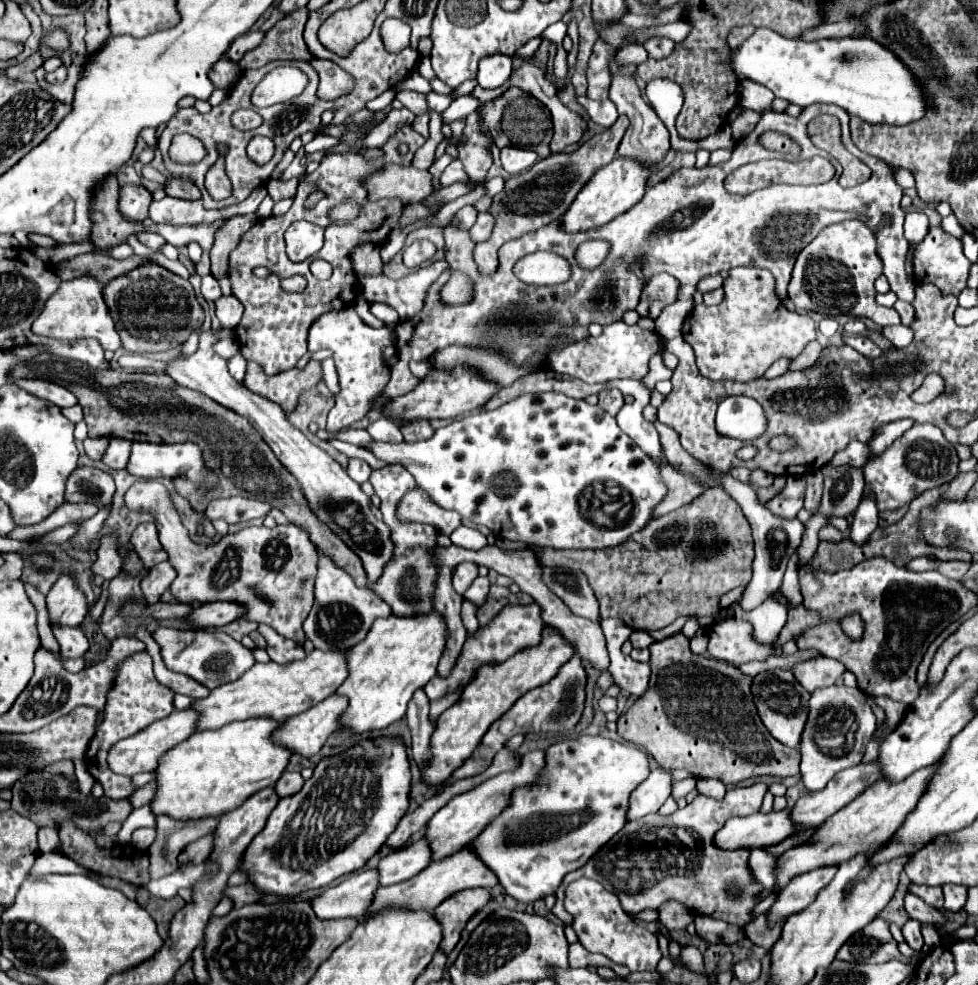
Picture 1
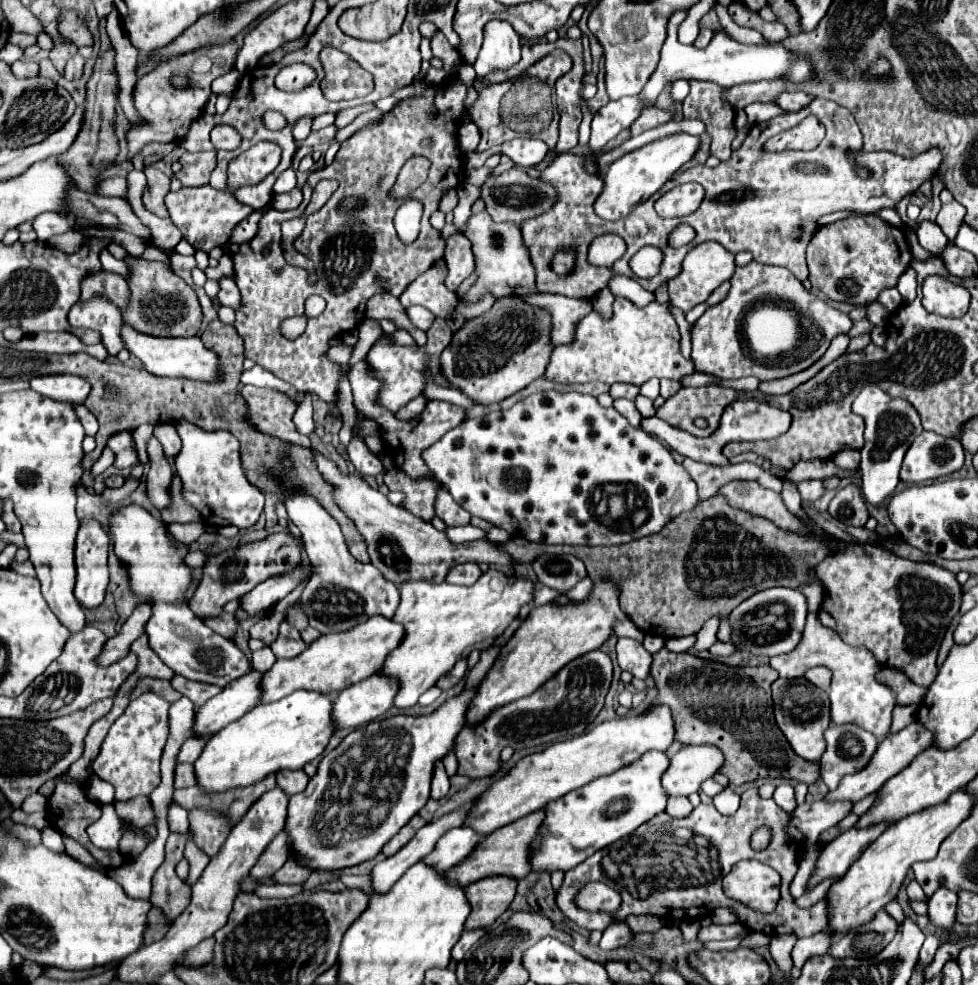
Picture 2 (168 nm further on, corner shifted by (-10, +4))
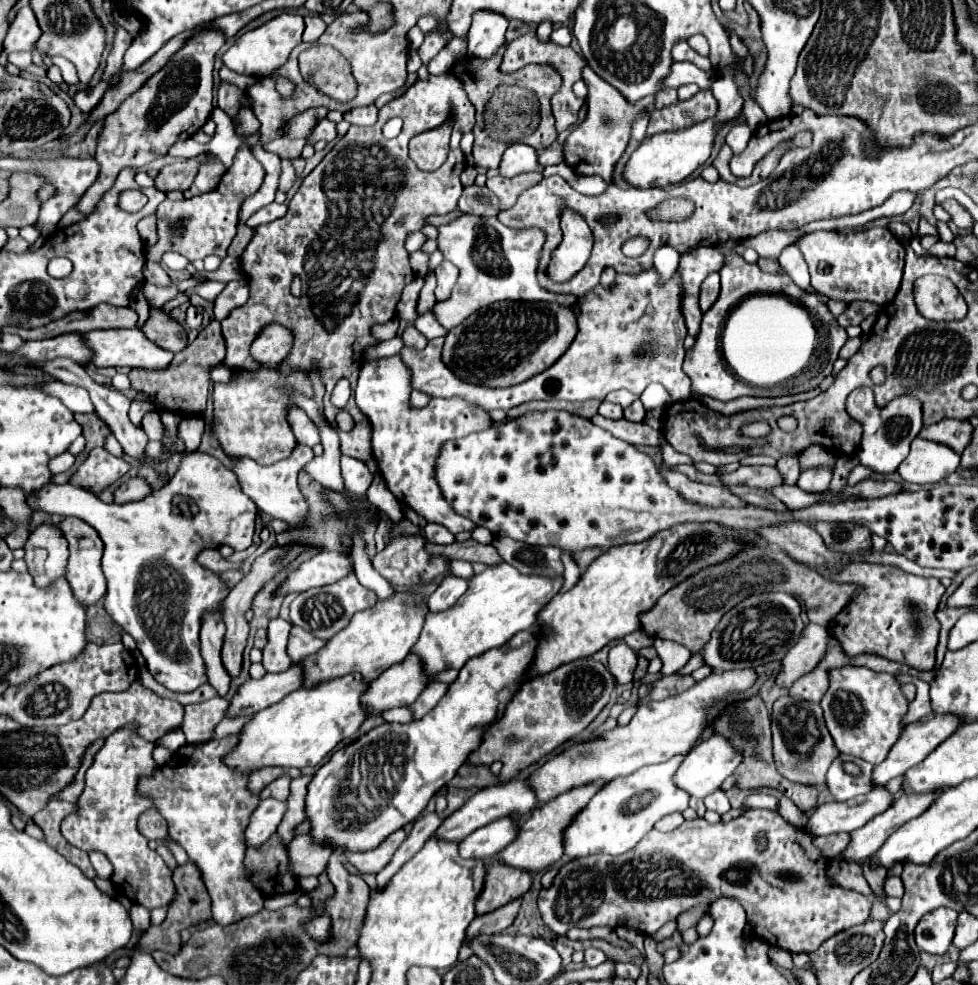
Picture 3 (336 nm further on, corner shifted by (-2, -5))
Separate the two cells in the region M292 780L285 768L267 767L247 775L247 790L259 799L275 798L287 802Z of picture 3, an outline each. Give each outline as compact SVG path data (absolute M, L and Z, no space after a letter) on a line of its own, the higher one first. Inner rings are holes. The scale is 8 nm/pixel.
M267 767L247 775L247 790L253 796L259 796L262 789L277 780L286 769L281 767Z
M287 772L282 773L277 780L274 780L274 782L262 789L259 799L275 798L275 800L287 802L290 796L292 780L290 774Z

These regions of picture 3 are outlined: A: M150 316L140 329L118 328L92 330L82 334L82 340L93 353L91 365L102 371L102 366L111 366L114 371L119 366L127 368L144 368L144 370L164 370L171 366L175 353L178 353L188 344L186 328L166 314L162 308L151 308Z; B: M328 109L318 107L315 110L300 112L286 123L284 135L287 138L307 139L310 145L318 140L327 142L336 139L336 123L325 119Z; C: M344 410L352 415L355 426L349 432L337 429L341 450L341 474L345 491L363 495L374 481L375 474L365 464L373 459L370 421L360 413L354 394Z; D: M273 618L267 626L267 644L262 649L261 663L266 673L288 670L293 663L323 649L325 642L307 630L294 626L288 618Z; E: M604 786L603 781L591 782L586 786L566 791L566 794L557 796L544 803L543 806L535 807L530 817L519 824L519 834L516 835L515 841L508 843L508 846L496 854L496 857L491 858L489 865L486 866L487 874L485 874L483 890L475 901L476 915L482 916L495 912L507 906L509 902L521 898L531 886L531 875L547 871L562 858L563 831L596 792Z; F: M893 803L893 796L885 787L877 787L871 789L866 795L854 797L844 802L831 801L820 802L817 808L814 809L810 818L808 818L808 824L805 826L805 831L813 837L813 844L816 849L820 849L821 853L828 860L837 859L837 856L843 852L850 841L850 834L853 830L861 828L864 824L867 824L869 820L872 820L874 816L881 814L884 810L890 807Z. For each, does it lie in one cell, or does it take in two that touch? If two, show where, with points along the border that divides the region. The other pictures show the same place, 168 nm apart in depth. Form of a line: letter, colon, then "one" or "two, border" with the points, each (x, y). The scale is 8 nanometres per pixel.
A: two, border (139, 330), (159, 347), (174, 353)
B: two, border (324, 119), (316, 124), (307, 138)
C: two, border (341, 455), (350, 455), (364, 463)
D: two, border (292, 624), (287, 637), (286, 653), (293, 662)
E: two, border (495, 857), (506, 865), (516, 866), (519, 869), (527, 870), (531, 874)
F: two, border (848, 835), (844, 832), (835, 832), (813, 837)

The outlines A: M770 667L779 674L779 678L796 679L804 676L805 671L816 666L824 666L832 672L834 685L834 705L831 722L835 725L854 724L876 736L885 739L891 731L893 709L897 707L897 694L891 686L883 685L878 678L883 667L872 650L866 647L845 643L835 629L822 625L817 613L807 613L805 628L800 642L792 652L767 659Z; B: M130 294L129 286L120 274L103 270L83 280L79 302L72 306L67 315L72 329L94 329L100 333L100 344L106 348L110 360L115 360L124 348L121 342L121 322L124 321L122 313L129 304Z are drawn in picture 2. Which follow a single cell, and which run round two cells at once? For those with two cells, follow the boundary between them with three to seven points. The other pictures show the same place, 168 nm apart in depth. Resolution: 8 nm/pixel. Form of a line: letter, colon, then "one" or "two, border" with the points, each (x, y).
A: one
B: two, border (79, 302), (86, 301), (94, 296), (101, 296), (104, 299), (110, 300), (122, 312)

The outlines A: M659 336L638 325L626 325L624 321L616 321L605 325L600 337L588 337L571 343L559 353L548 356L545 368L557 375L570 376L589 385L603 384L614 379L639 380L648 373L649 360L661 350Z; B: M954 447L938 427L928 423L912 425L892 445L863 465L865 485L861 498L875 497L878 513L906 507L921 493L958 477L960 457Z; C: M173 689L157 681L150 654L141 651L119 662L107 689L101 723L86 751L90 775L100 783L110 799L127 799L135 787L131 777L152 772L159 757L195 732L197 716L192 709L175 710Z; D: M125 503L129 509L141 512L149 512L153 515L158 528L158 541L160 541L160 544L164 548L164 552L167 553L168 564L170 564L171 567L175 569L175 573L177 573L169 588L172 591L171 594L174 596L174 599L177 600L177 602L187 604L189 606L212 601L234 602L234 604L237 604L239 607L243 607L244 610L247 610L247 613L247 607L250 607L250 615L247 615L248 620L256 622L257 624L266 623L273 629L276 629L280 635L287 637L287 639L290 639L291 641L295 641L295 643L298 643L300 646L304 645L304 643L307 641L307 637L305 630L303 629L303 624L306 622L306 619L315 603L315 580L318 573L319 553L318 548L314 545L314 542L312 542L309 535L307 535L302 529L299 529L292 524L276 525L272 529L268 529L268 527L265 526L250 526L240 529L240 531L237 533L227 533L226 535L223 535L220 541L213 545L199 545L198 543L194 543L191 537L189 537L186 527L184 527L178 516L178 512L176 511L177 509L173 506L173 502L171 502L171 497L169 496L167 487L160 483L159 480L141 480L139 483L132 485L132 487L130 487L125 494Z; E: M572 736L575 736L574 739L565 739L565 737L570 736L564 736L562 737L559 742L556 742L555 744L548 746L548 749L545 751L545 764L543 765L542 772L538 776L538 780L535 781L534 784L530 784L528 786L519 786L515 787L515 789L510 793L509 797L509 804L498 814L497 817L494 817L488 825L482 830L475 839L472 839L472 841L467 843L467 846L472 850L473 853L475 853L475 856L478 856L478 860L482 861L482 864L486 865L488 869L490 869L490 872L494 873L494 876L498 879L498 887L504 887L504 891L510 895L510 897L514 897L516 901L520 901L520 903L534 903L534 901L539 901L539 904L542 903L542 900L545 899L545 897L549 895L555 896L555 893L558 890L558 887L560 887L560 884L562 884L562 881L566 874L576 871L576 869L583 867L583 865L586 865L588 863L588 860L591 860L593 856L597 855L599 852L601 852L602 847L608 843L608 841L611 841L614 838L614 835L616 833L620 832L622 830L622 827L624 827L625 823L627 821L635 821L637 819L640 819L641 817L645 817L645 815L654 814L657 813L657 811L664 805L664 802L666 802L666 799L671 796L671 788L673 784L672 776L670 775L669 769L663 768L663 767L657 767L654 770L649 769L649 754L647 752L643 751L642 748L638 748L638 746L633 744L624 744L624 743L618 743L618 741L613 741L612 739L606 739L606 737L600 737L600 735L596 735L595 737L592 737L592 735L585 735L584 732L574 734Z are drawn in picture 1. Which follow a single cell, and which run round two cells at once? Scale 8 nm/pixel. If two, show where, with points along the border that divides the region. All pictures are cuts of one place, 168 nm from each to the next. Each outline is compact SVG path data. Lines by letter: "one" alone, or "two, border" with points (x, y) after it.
A: one
B: one
C: two, border (174, 710), (121, 738), (107, 752), (106, 763), (109, 768), (130, 778)
D: one
E: two, border (651, 771), (628, 797), (628, 806), (625, 813), (627, 820)

